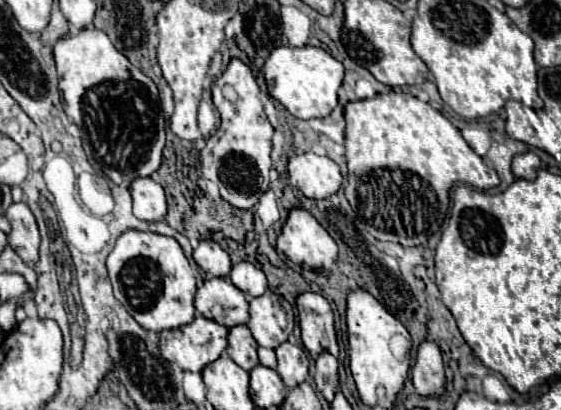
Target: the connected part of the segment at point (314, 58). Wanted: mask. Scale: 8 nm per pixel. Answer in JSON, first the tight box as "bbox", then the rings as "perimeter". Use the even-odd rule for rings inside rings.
{"bbox":[263,46,343,118],"perimeter":[[[279,46],[269,54],[263,72],[269,86],[269,94],[279,100],[295,118],[325,118],[337,106],[337,90],[343,82],[343,64],[323,48]]]}

